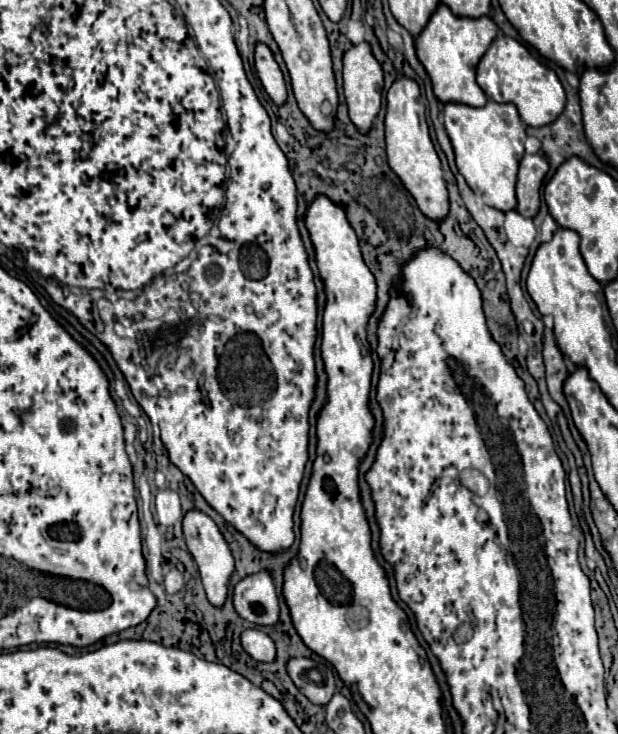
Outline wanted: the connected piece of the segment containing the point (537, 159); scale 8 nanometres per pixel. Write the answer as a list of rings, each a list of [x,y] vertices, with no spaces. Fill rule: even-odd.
[[[526,154],[518,172],[518,212],[524,218],[534,218],[540,208],[540,188],[548,174],[548,160],[542,154]]]

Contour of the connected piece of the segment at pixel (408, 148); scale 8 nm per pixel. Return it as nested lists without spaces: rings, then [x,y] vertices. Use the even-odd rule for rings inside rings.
[[[398,76],[388,94],[386,94],[386,146],[388,146],[388,164],[400,176],[404,188],[414,196],[418,208],[434,220],[442,220],[448,214],[448,190],[442,178],[440,158],[436,156],[434,144],[428,134],[426,110],[420,102],[420,88],[408,76]]]

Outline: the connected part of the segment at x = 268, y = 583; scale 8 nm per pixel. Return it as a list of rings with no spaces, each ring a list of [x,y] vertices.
[[[266,570],[242,578],[234,586],[234,610],[248,622],[258,626],[272,626],[278,622],[278,598],[274,582]]]

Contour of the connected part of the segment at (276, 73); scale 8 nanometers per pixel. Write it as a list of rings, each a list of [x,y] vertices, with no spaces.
[[[262,42],[256,44],[254,50],[254,58],[256,58],[256,72],[258,78],[264,86],[264,90],[268,92],[268,96],[280,106],[286,102],[286,84],[284,84],[284,76],[270,52],[270,48]]]

